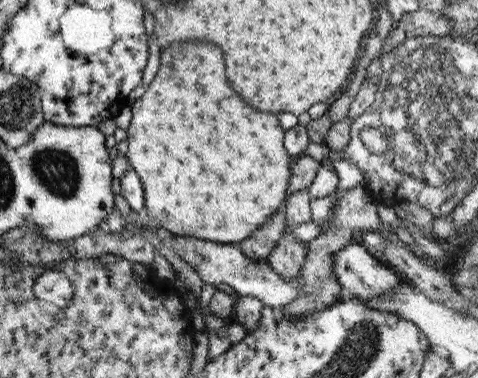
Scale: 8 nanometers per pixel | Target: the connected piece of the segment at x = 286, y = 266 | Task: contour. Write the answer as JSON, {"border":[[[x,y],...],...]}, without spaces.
{"border":[[[286,230],[280,236],[276,246],[270,251],[265,262],[284,279],[296,277],[306,258],[306,245],[293,238]]]}

